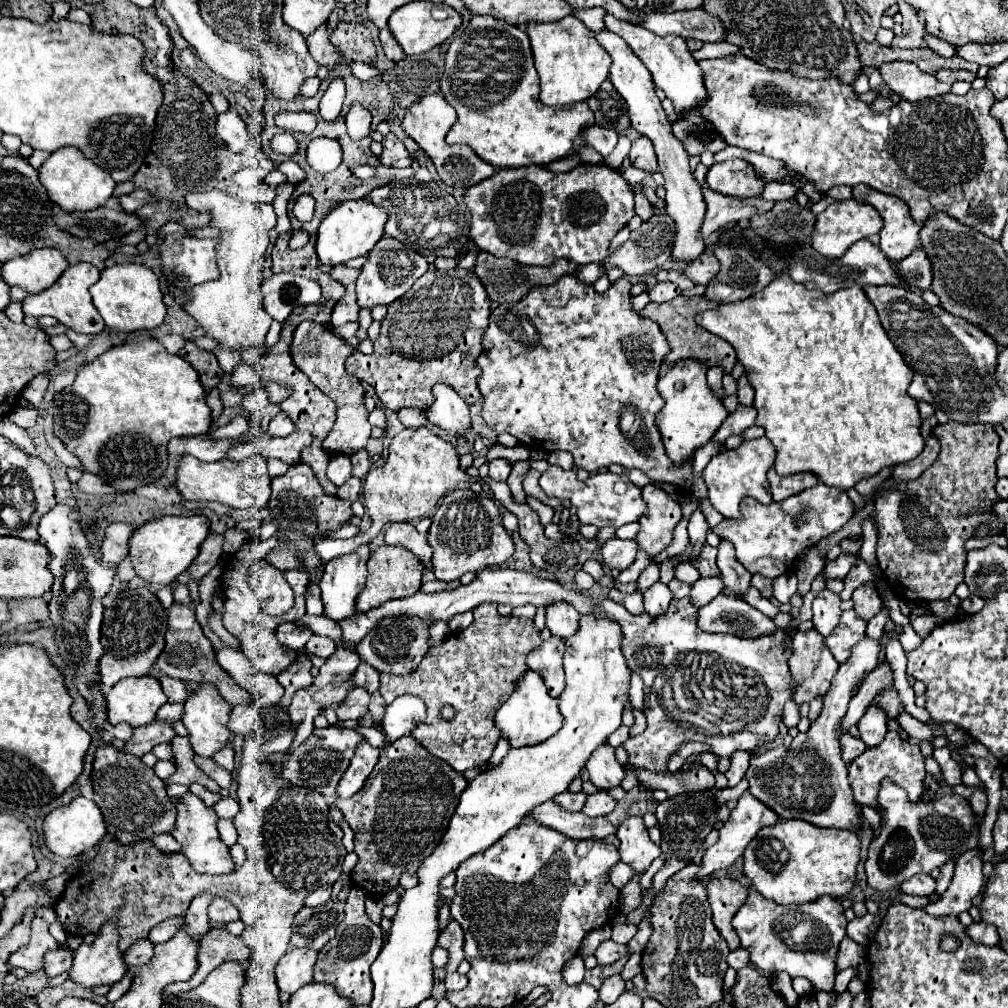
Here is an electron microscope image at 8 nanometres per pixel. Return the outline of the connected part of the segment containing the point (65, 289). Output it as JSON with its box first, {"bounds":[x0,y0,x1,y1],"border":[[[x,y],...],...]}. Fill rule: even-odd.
{"bounds":[22,262,106,334],"border":[[[80,262],[80,264],[74,264],[74,266],[68,266],[64,270],[64,274],[46,290],[38,292],[38,294],[28,294],[22,302],[22,308],[24,308],[24,314],[28,316],[52,316],[56,318],[60,324],[64,324],[66,328],[72,328],[80,334],[100,334],[106,326],[104,326],[104,320],[100,318],[94,302],[92,302],[92,296],[88,292],[88,288],[98,282],[100,278],[100,270],[94,268],[92,264],[86,264],[86,262]]]}

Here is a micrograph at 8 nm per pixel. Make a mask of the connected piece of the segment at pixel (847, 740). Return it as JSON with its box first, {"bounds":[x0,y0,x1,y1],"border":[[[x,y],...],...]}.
{"bounds":[840,734,866,764],"border":[[[846,734],[840,738],[840,748],[842,748],[842,760],[846,764],[850,764],[850,760],[854,760],[856,756],[860,756],[866,750],[866,744],[862,744],[862,740],[856,740],[850,734]]]}

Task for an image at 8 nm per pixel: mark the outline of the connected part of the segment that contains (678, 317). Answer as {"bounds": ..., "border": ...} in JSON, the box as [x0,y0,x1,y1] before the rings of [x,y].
{"bounds":[640,294,736,374],"border":[[[680,294],[680,296],[676,296],[676,298],[670,300],[670,302],[662,302],[662,304],[650,302],[644,310],[640,310],[640,316],[650,318],[650,320],[654,320],[654,322],[660,326],[662,334],[666,336],[666,340],[668,340],[668,344],[670,344],[670,348],[672,348],[670,354],[664,358],[664,366],[672,366],[672,364],[676,364],[676,362],[680,362],[680,360],[692,358],[692,360],[702,362],[706,368],[722,366],[722,368],[724,368],[724,374],[730,374],[730,372],[732,372],[732,368],[734,368],[734,364],[736,364],[734,348],[732,348],[726,340],[722,340],[722,338],[710,334],[708,330],[700,328],[700,326],[694,322],[694,316],[696,316],[698,312],[704,312],[704,310],[710,310],[710,308],[716,308],[716,306],[718,306],[718,304],[710,304],[704,296],[682,296],[682,294]]]}

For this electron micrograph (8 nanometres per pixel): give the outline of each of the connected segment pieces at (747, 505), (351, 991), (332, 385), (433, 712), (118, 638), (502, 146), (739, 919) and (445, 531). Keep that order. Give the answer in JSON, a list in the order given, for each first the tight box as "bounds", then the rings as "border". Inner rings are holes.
[{"bounds":[714,482,856,578],"border":[[[820,482],[812,488],[798,492],[796,496],[790,496],[782,502],[772,502],[768,506],[752,498],[742,500],[742,516],[738,520],[722,520],[722,524],[718,524],[714,532],[734,544],[736,558],[748,572],[776,578],[792,566],[798,554],[812,548],[818,540],[838,532],[854,516],[854,512],[856,506],[844,490]]]},{"bounds":[314,886,384,1004],"border":[[[352,886],[350,896],[346,902],[346,916],[342,924],[338,924],[336,936],[318,952],[318,962],[314,966],[314,980],[316,982],[330,982],[340,992],[340,996],[346,996],[354,1000],[354,1004],[370,1004],[372,1000],[372,978],[370,978],[370,964],[376,960],[382,944],[384,944],[384,932],[378,924],[374,924],[366,910],[366,890],[362,886]]]},{"bounds":[290,320,372,456],"border":[[[304,320],[298,324],[292,346],[290,346],[292,362],[310,378],[310,382],[314,382],[322,392],[326,392],[326,396],[330,396],[338,406],[336,422],[324,440],[326,452],[342,452],[348,456],[366,446],[370,438],[370,428],[372,428],[368,422],[368,410],[364,406],[364,388],[356,376],[346,372],[346,366],[344,366],[346,358],[352,352],[354,348],[348,346],[346,340],[338,338],[332,332],[332,328],[312,320]]]},{"bounds":[380,604,542,774],"border":[[[480,604],[478,608],[474,608],[474,622],[466,630],[450,634],[440,646],[430,648],[414,672],[404,674],[404,676],[382,674],[380,676],[380,694],[386,700],[386,704],[390,704],[394,698],[398,698],[402,694],[414,694],[414,696],[422,698],[428,706],[430,720],[424,720],[424,724],[416,726],[412,730],[412,736],[430,754],[448,762],[456,772],[462,774],[464,770],[476,768],[476,764],[484,764],[486,760],[490,760],[490,756],[496,748],[496,742],[500,740],[500,730],[494,724],[494,714],[502,706],[502,702],[508,700],[508,696],[512,692],[512,682],[520,676],[520,672],[524,672],[528,668],[524,662],[526,654],[532,648],[536,648],[538,644],[542,644],[542,640],[540,640],[540,632],[534,628],[532,620],[500,616],[496,612],[496,604]],[[444,706],[452,706],[456,710],[452,720],[444,720],[440,716]]]},{"bounds":[98,586,166,692],"border":[[[148,586],[124,590],[116,598],[116,604],[104,610],[102,622],[104,656],[98,662],[102,692],[108,692],[124,678],[148,676],[156,658],[164,648],[164,632],[166,632],[166,610],[160,606],[154,592]]]},{"bounds":[440,14,594,168],"border":[[[472,14],[464,32],[452,40],[446,52],[446,68],[440,80],[440,92],[458,112],[458,120],[450,128],[446,142],[470,146],[482,160],[486,160],[496,168],[548,164],[552,160],[572,154],[572,150],[584,144],[582,128],[594,124],[594,114],[590,112],[586,102],[578,102],[576,106],[542,104],[538,100],[538,92],[540,92],[538,84],[540,80],[534,68],[534,56],[528,34],[522,28],[502,22],[494,16]]]},{"bounds":[732,888,848,990],"border":[[[750,888],[748,900],[738,910],[732,924],[740,936],[742,948],[750,952],[750,960],[760,972],[766,974],[786,972],[790,976],[804,976],[812,982],[814,990],[832,990],[836,976],[834,956],[838,944],[846,936],[846,924],[848,924],[844,916],[844,908],[838,898],[822,896],[822,900],[810,904],[778,906]],[[808,920],[810,920],[810,930],[806,934],[800,934],[798,940],[794,940],[792,938],[794,926],[800,922],[808,924]]]},{"bounds":[428,490,512,580],"border":[[[454,490],[438,502],[428,532],[428,544],[434,550],[432,570],[438,580],[458,580],[466,572],[502,566],[512,554],[512,536],[502,528],[502,512],[496,502],[472,490]]]}]

